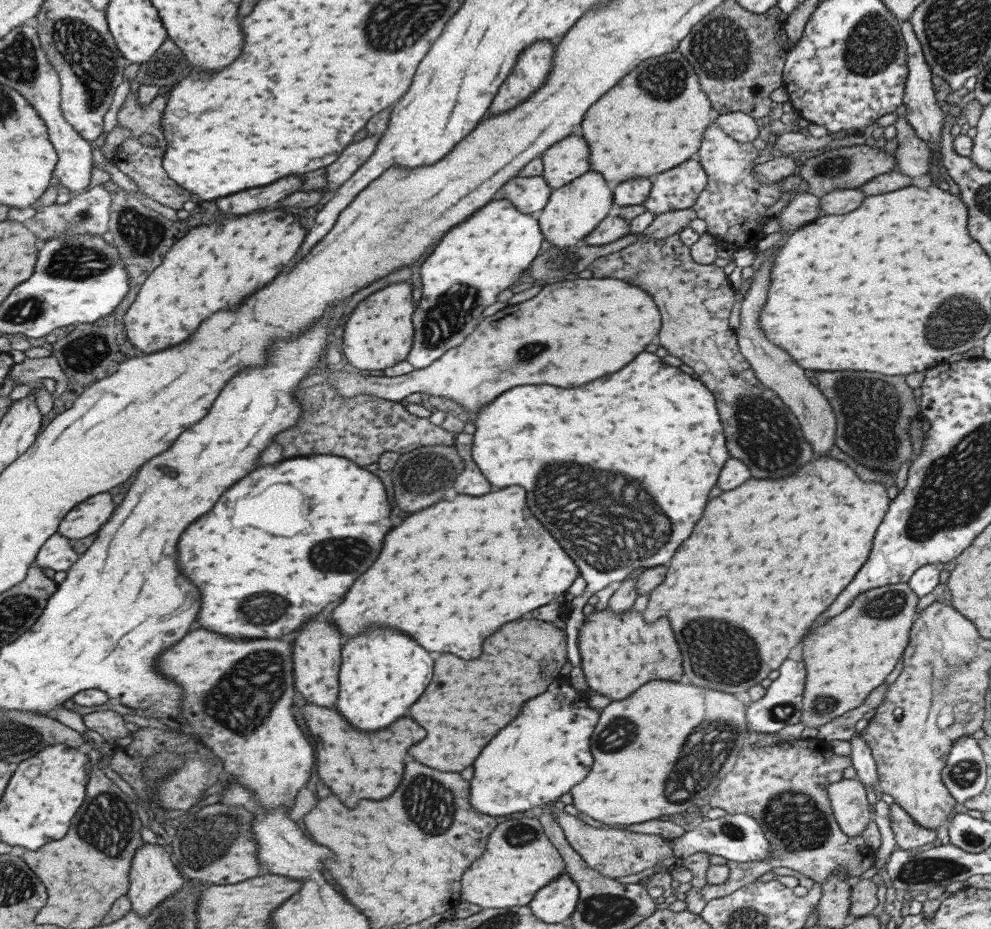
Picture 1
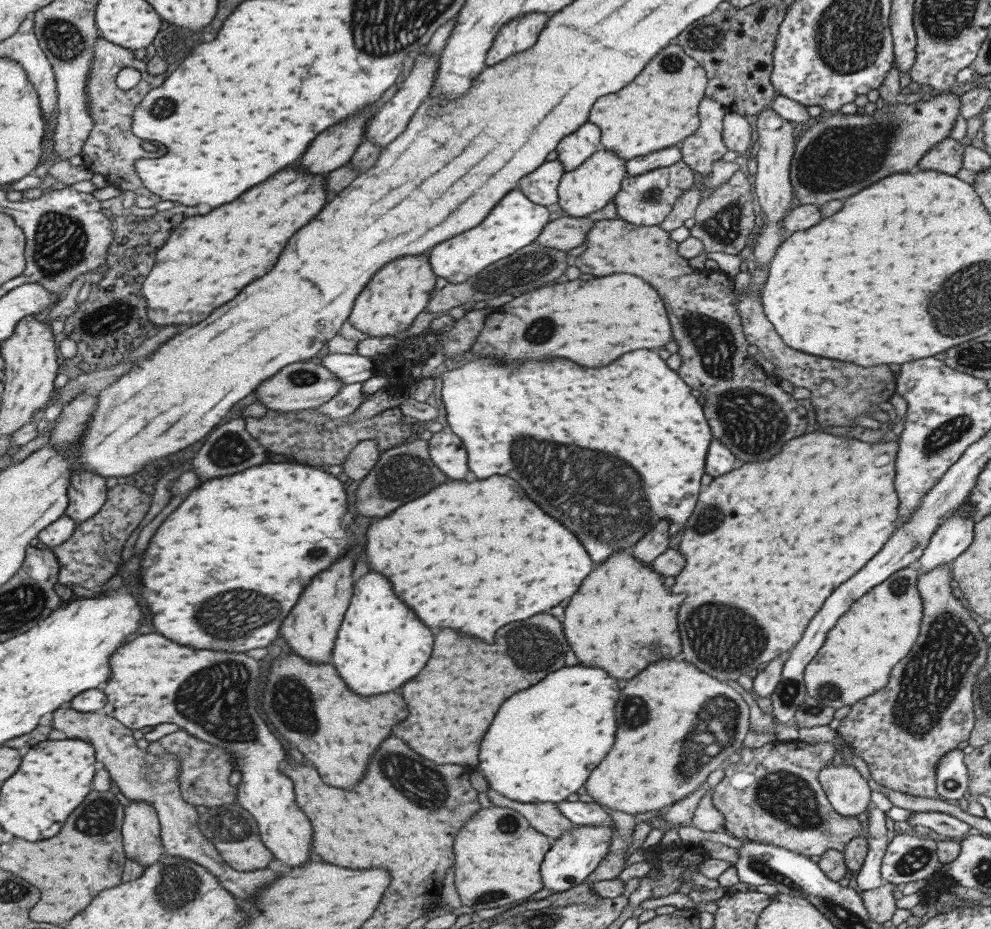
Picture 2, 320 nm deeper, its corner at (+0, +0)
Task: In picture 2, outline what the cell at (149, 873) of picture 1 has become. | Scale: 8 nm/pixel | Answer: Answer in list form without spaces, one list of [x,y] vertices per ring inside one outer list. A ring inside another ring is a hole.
[[[129,801],[123,814],[120,828],[123,850],[127,859],[145,868],[164,854],[154,807],[143,801]]]

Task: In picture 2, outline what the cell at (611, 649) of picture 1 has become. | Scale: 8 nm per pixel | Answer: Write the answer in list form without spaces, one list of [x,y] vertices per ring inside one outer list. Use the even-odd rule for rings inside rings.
[[[625,550],[611,554],[603,564],[597,564],[589,576],[581,582],[577,592],[569,598],[569,604],[563,612],[563,634],[567,644],[574,652],[577,660],[583,664],[593,664],[609,672],[613,678],[633,678],[645,664],[651,664],[659,658],[675,656],[679,648],[679,632],[677,632],[677,608],[685,596],[669,594],[663,584],[661,576],[651,570],[651,566],[644,565],[633,555],[629,556]]]

